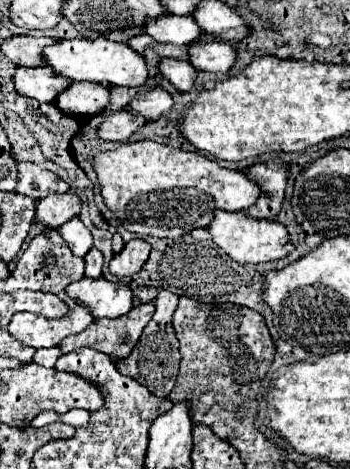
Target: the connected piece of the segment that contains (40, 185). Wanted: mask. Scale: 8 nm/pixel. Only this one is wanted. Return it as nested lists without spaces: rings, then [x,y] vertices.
[[[18,163],[18,189],[16,193],[28,195],[32,199],[42,199],[48,193],[66,193],[70,185],[62,181],[52,171],[46,171],[34,163]]]

